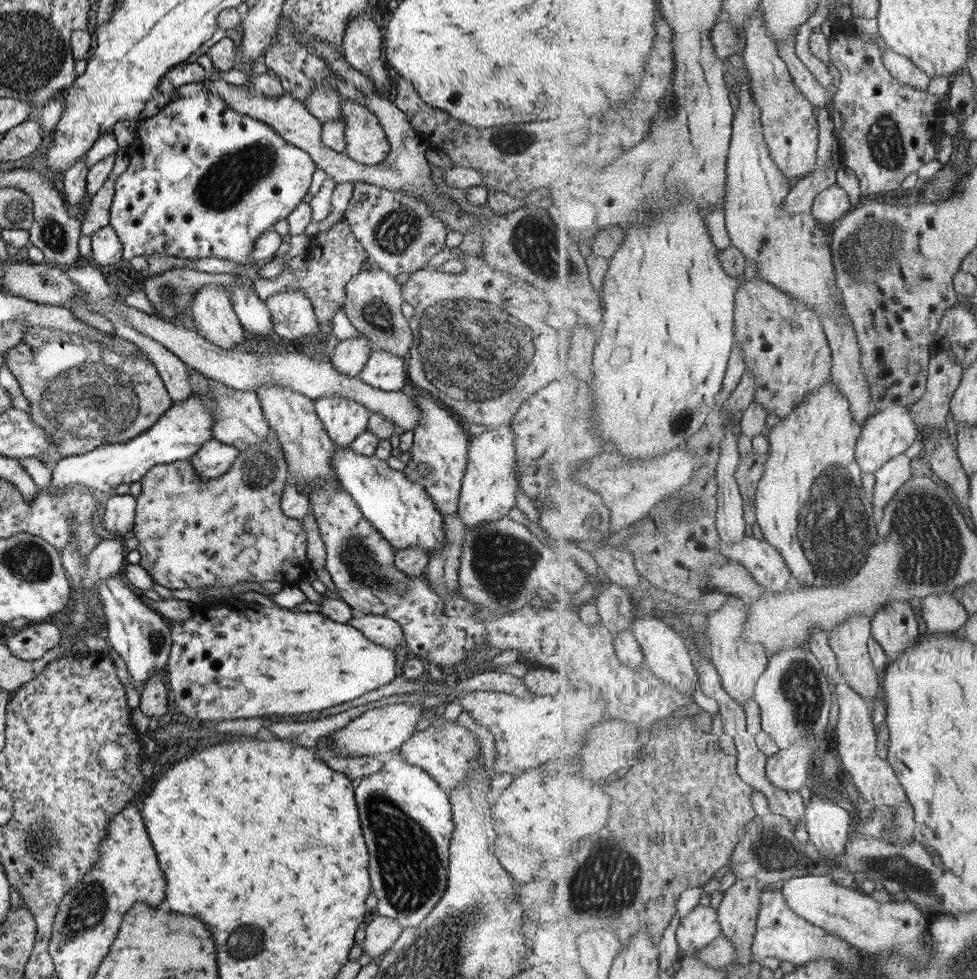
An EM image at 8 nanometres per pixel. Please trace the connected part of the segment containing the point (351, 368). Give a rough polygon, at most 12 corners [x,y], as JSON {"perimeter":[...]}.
{"perimeter":[[364,335],[338,340],[331,366],[357,376],[370,355]]}

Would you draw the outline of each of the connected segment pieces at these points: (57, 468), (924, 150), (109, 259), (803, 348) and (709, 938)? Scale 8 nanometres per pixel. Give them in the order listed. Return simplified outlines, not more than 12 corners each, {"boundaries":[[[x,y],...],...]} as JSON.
{"boundaries":[[[190,392],[149,429],[61,457],[50,485],[105,494],[212,438],[209,399]],[[863,36],[829,39],[842,165],[862,195],[938,160],[945,96]],[[111,226],[89,235],[91,261],[113,266],[122,245]],[[739,280],[736,345],[755,401],[785,418],[831,380],[819,314]],[[697,905],[676,935],[688,955],[721,933],[718,909]]]}

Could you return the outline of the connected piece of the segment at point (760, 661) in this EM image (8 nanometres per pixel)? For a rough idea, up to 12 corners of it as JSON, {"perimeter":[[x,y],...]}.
{"perimeter":[[729,597],[708,614],[712,663],[725,692],[754,700],[769,664],[744,640],[750,601]]}

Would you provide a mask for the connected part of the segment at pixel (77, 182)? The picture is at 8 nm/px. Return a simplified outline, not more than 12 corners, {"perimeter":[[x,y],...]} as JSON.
{"perimeter":[[85,155],[63,174],[63,202],[74,213],[85,202]]}

